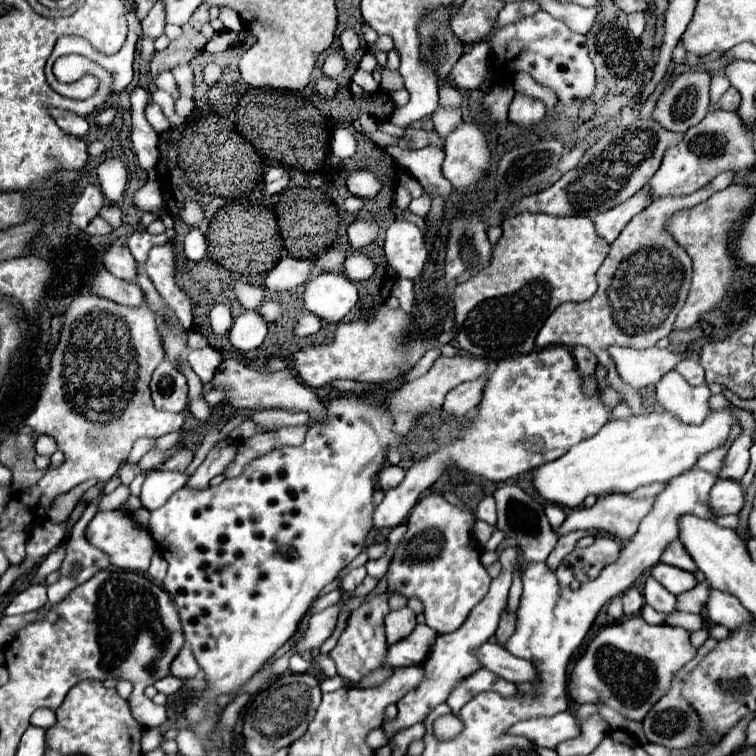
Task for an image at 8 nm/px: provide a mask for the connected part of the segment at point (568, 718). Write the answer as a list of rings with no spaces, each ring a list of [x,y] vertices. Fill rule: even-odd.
[[[564,711],[564,713],[556,713],[554,717],[548,717],[548,719],[520,721],[510,731],[514,735],[524,735],[524,737],[532,739],[532,743],[536,743],[540,747],[554,749],[558,743],[580,735],[580,723],[576,721],[576,717],[572,713]]]

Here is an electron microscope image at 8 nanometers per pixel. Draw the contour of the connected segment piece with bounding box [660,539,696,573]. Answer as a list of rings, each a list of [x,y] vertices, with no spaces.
[[[674,539],[674,541],[664,549],[664,555],[660,557],[660,561],[662,561],[662,563],[668,563],[668,565],[674,565],[674,567],[678,567],[678,569],[690,571],[690,573],[696,571],[696,565],[694,565],[692,557],[688,555],[688,551],[684,549],[684,545],[682,545],[678,539]]]

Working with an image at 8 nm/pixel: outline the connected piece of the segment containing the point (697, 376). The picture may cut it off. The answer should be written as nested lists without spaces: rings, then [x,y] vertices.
[[[686,357],[676,365],[676,371],[690,383],[690,385],[702,385],[704,383],[704,369],[694,357]]]

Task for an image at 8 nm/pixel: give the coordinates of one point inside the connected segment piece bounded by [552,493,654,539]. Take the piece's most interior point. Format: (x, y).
(620, 514)

